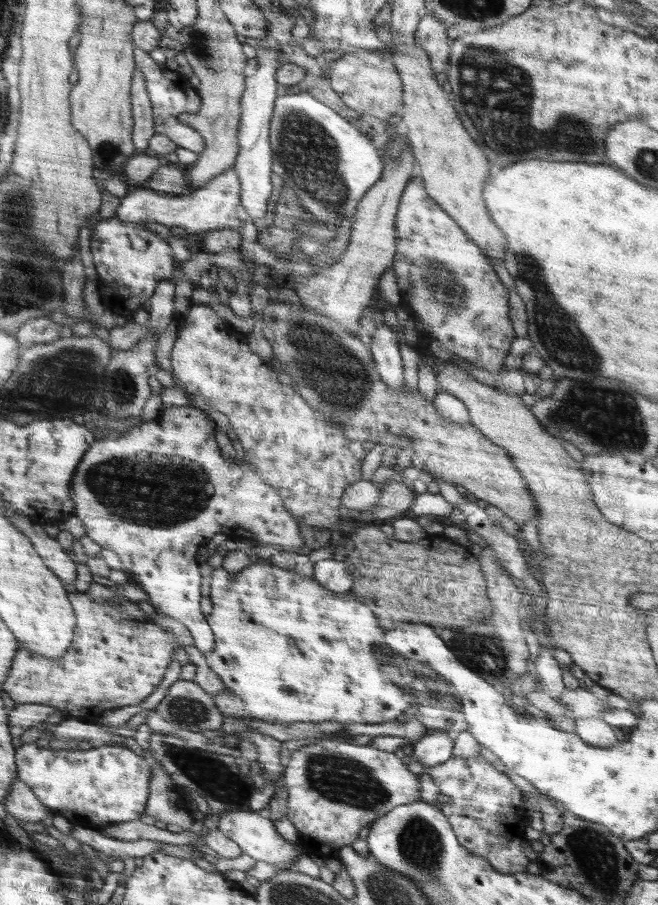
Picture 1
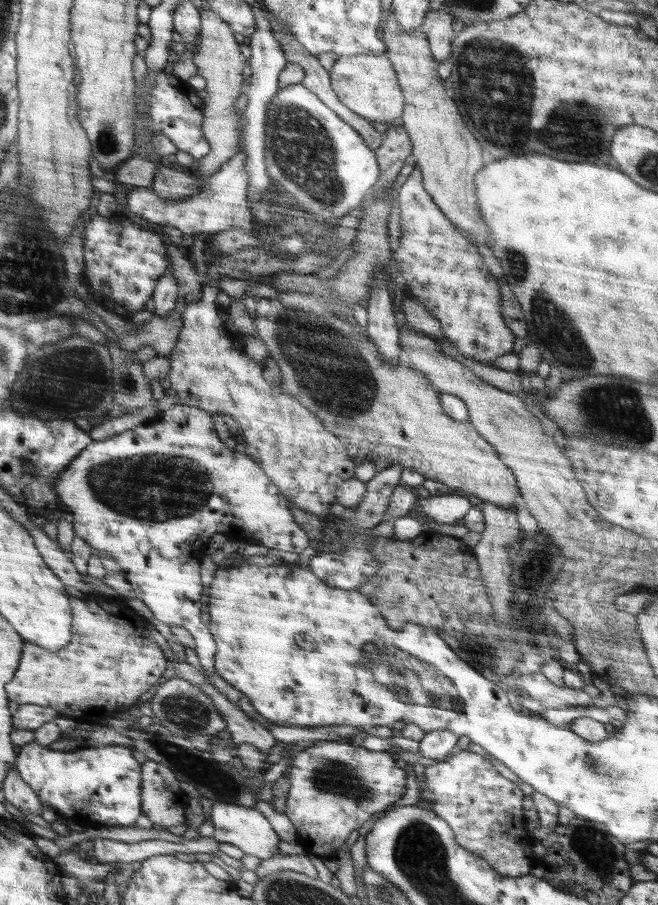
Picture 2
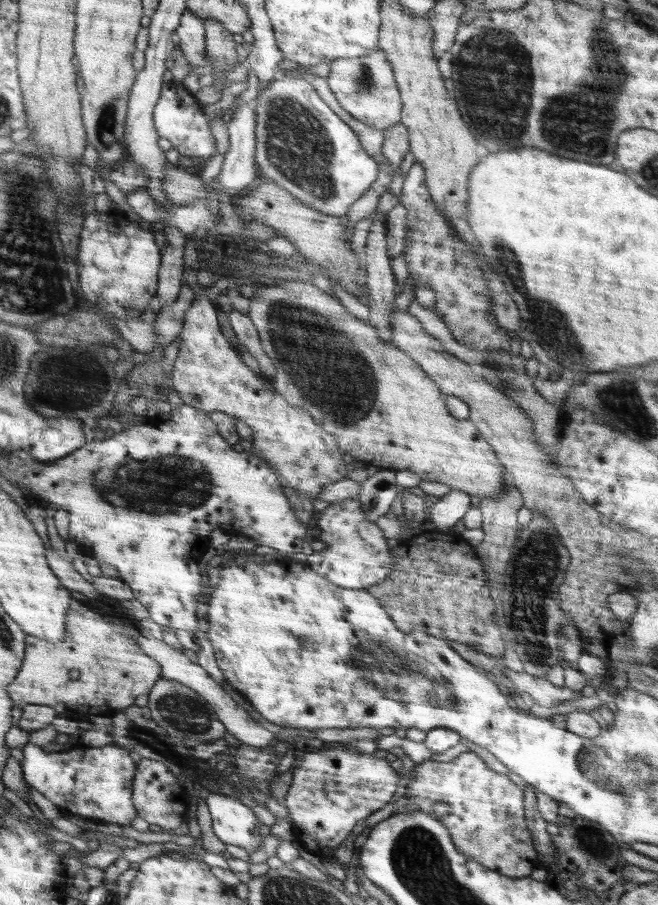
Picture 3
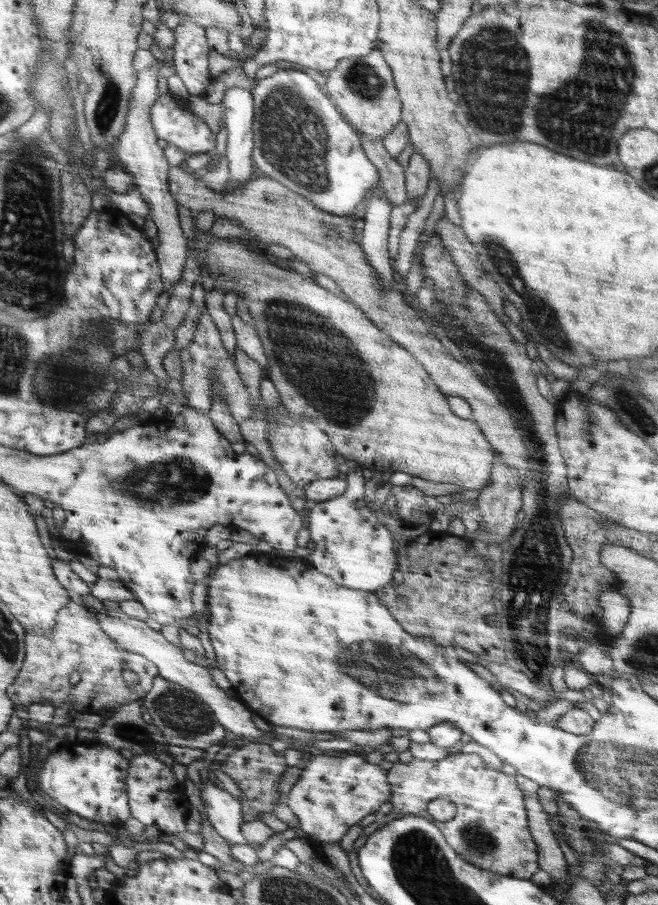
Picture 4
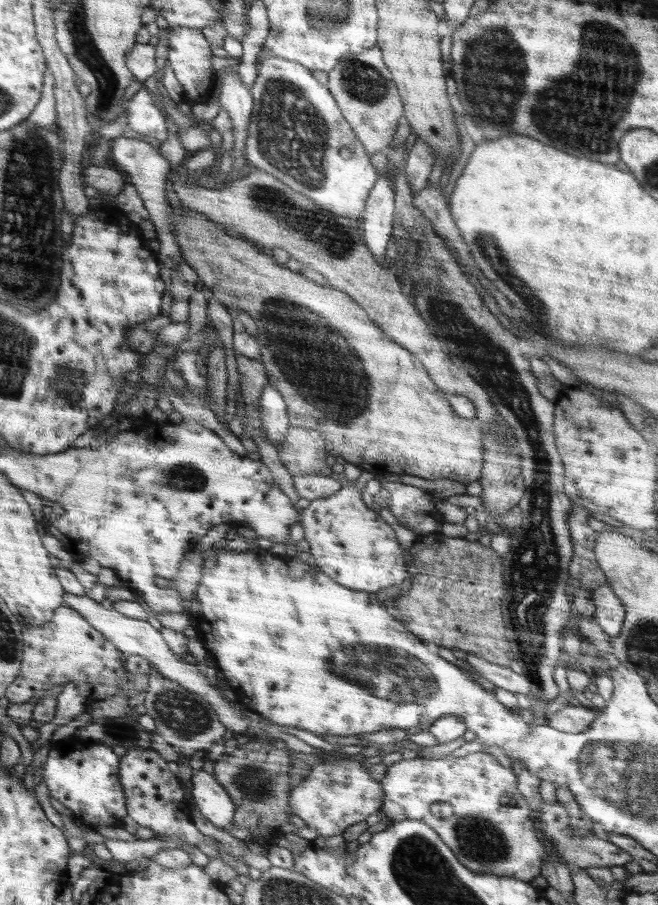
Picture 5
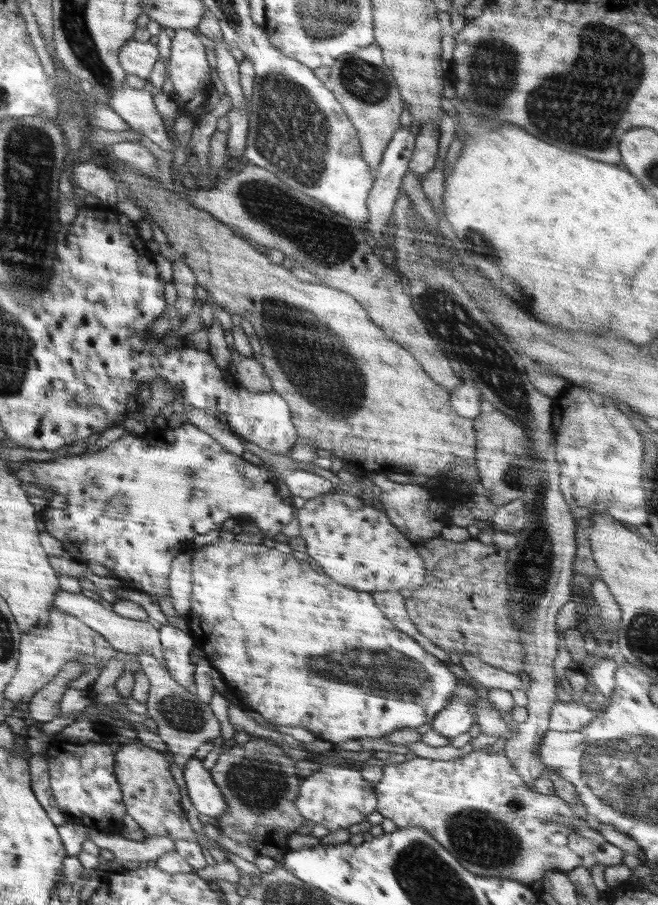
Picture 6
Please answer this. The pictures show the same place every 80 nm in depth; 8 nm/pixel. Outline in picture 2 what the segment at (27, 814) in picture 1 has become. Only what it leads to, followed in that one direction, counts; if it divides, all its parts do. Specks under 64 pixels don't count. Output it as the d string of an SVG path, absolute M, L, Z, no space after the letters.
M16 766L13 770L10 770L5 778L5 783L2 784L2 788L6 800L19 810L31 812L32 814L42 814L39 796L22 780Z

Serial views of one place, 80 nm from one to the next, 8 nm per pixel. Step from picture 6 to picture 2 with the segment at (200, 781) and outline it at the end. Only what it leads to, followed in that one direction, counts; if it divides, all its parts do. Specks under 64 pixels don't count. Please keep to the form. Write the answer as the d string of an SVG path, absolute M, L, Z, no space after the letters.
M217 802L212 805L212 822L215 824L214 841L227 842L238 846L245 854L259 856L261 860L266 860L271 856L278 855L278 845L282 841L276 835L270 823L254 807L243 807L237 804Z

